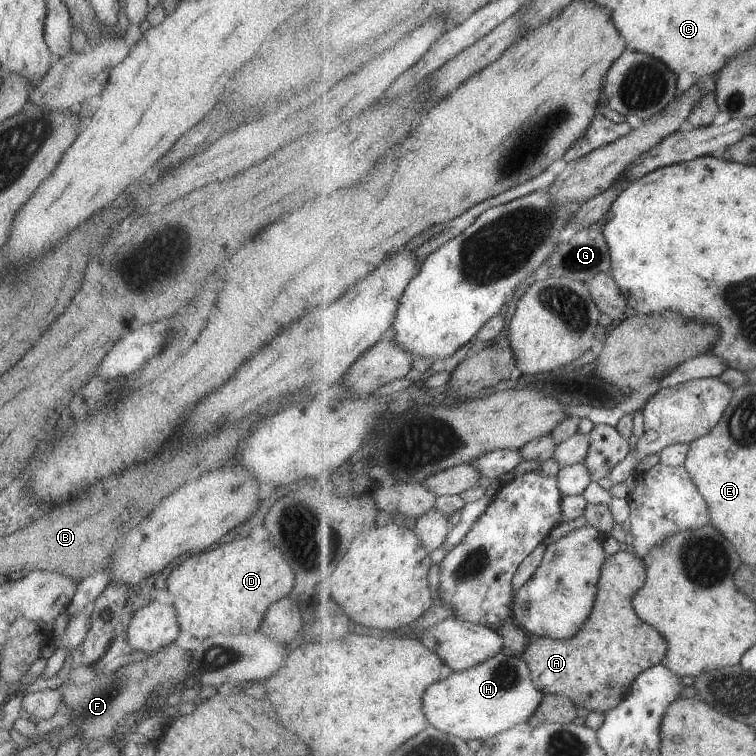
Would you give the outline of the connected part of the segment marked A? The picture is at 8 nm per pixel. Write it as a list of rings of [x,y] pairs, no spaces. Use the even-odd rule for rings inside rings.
[[[622,550],[608,556],[607,561],[603,564],[601,579],[598,583],[598,598],[595,600],[594,610],[587,620],[587,626],[583,626],[583,630],[571,640],[530,637],[528,648],[521,657],[530,667],[535,686],[544,695],[564,695],[573,699],[579,707],[585,704],[589,711],[606,714],[609,710],[615,709],[615,706],[619,706],[619,702],[622,702],[623,698],[627,696],[627,692],[631,690],[631,684],[635,678],[639,677],[639,674],[664,663],[668,654],[668,646],[665,646],[666,639],[663,638],[659,630],[645,624],[634,608],[635,594],[643,589],[643,584],[646,581],[646,563],[635,553]]]

